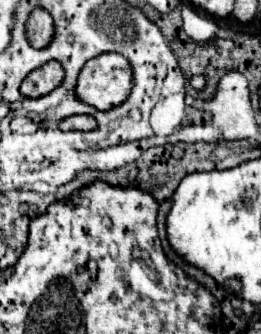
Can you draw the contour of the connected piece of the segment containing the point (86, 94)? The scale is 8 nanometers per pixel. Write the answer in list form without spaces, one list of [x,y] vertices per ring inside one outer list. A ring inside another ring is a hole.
[[[116,52],[88,60],[76,86],[78,98],[102,112],[120,106],[128,92],[132,92],[132,66]]]

